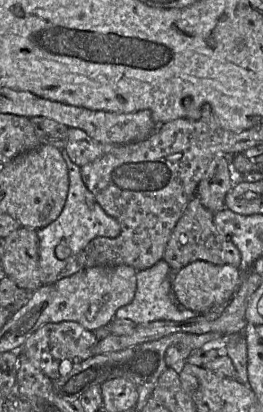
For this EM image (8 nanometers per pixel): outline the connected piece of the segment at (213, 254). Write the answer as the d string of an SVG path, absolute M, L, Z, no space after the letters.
M197 197L188 203L172 231L162 258L173 272L178 272L195 261L205 261L215 265L231 265L239 268L241 254L238 248L217 230L214 224L214 215L201 204Z

